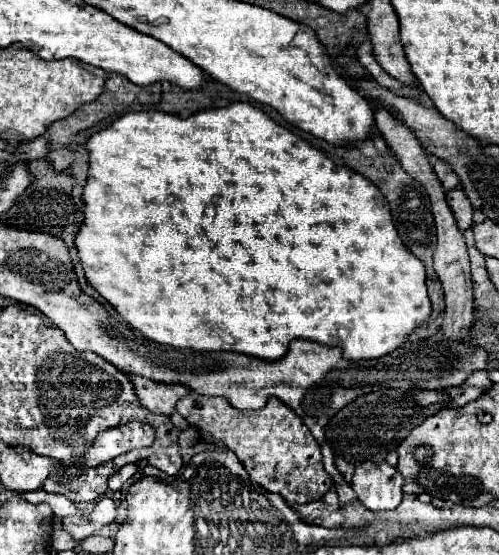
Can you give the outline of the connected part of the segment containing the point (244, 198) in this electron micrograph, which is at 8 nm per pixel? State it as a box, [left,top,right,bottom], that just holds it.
[74,102,430,360]

